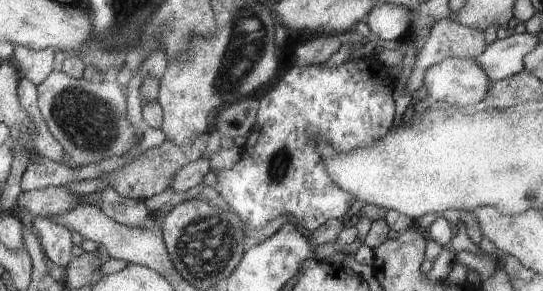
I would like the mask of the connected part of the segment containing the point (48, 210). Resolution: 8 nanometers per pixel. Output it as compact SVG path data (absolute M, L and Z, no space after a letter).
M44 188L44 190L30 190L22 194L22 206L24 210L30 212L30 216L60 216L72 210L72 206L78 204L88 204L96 206L100 200L98 194L88 194L88 196L74 196L66 188Z

